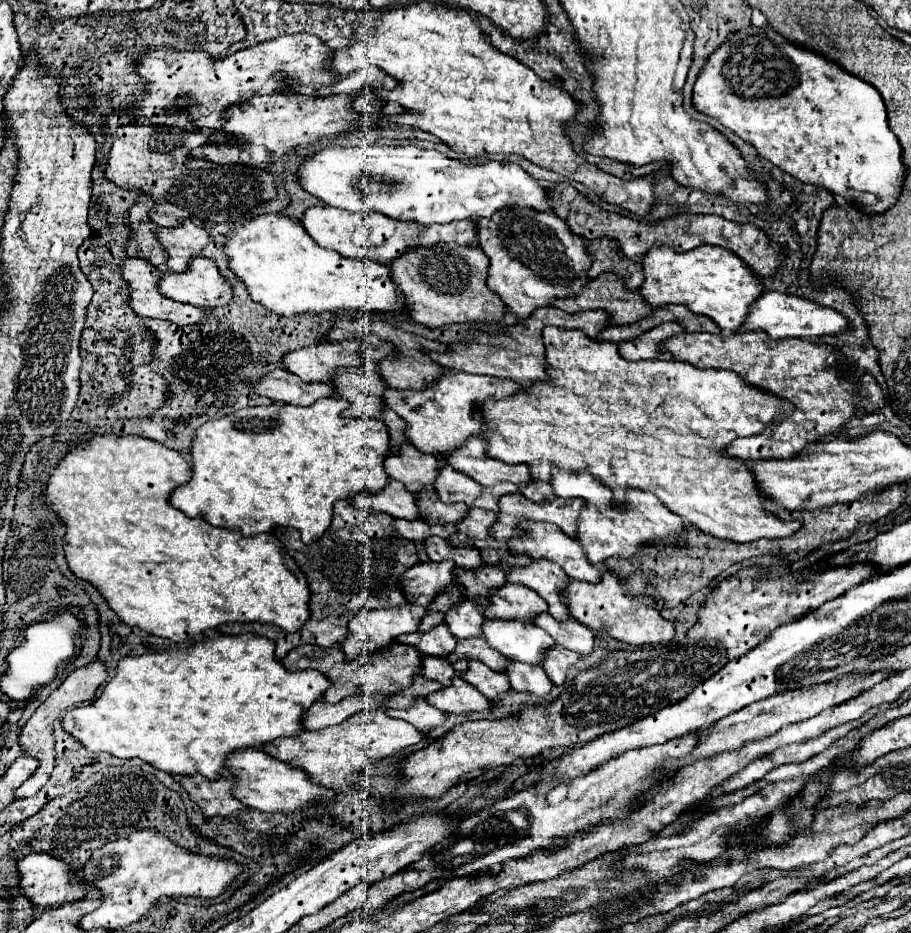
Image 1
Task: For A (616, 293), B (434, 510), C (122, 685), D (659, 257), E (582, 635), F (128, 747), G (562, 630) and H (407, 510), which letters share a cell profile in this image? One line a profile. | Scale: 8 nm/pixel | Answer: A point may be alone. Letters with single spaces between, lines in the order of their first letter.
A
B
C F
D
E G
H

